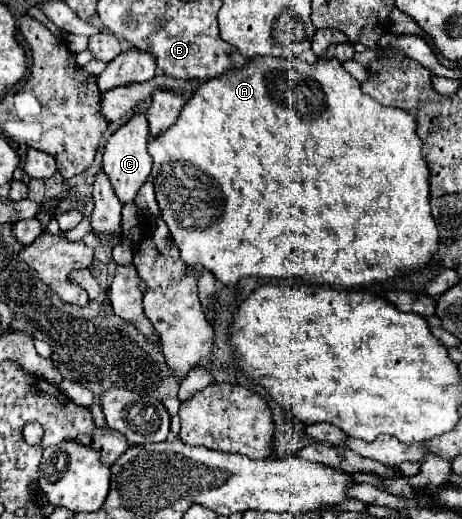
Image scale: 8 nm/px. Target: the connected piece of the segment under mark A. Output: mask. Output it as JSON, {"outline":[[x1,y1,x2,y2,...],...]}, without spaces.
{"outline":[[254,57,240,69,230,69,220,77,204,81,182,107,176,123,160,137,148,141,152,163,152,183,156,201,172,239,180,247,180,257,188,265,204,265,224,285,236,285,240,277,288,277,306,283,336,283,348,289,370,283,384,283,408,269,424,267,438,249,438,229,430,213,428,167,420,157,420,139,414,117,396,107,386,107,362,93,360,83,344,71,336,59,306,63,294,57]]}

